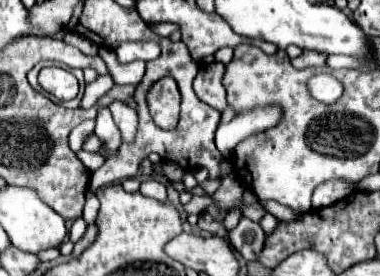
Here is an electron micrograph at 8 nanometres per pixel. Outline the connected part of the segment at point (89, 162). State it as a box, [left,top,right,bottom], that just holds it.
[76,150,106,172]

